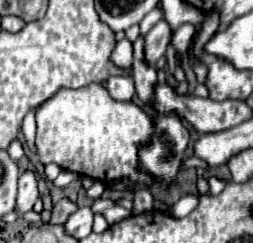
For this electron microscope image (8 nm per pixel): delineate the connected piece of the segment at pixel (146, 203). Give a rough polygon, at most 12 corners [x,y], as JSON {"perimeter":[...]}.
{"perimeter":[[147,188],[135,192],[133,215],[151,212],[153,196]]}

